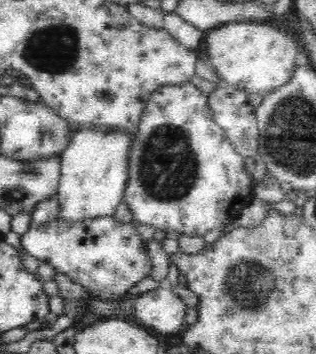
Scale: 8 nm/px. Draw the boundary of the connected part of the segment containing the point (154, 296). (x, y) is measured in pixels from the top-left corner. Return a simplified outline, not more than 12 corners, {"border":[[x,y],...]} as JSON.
{"border":[[167,284],[133,299],[153,333],[186,329],[187,304]]}

